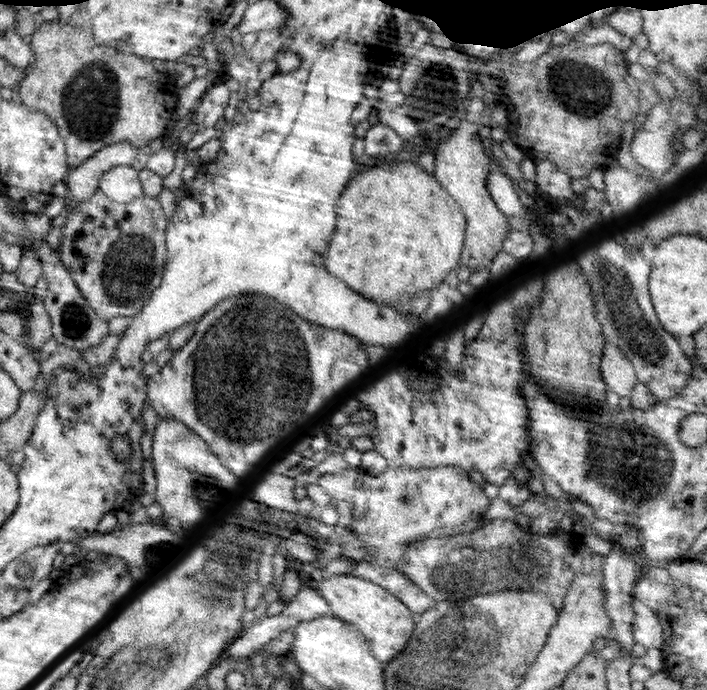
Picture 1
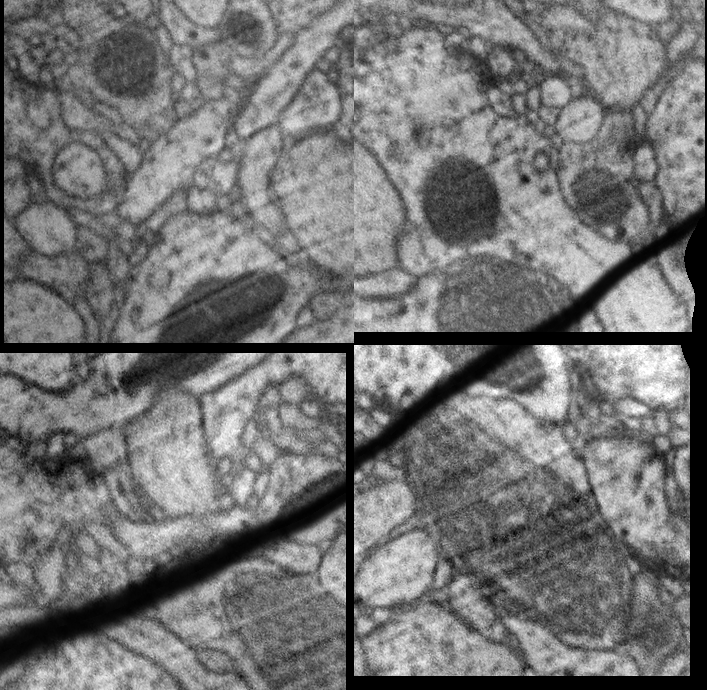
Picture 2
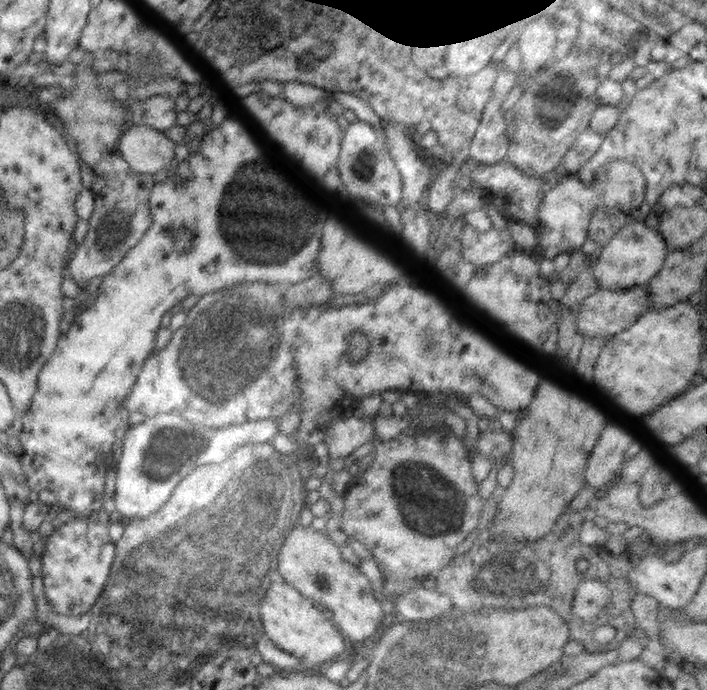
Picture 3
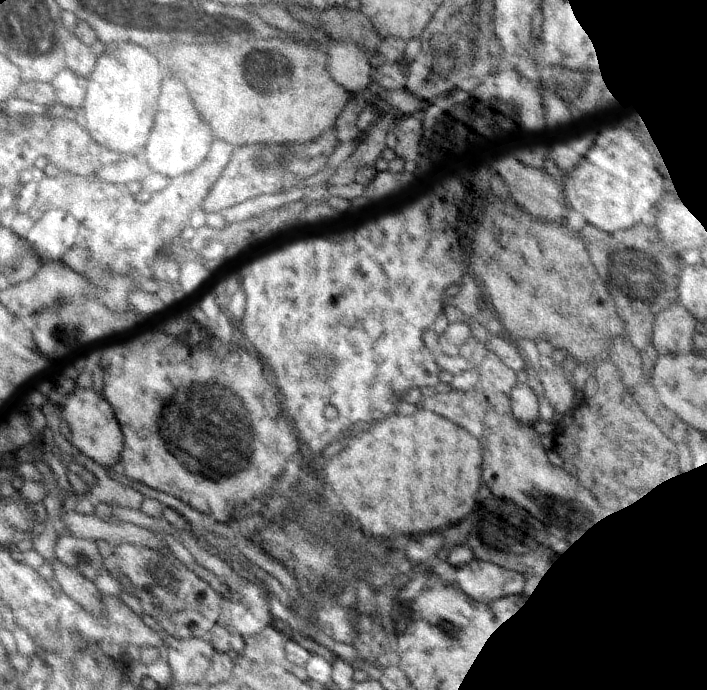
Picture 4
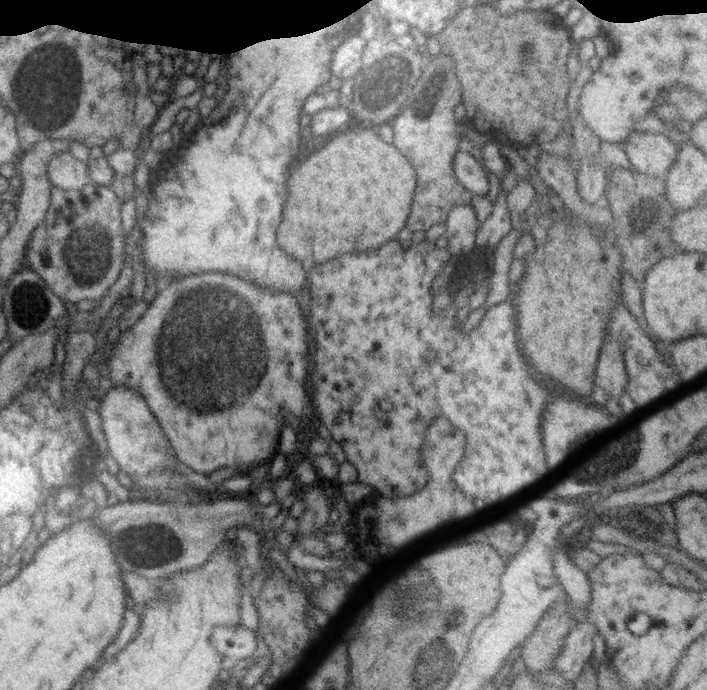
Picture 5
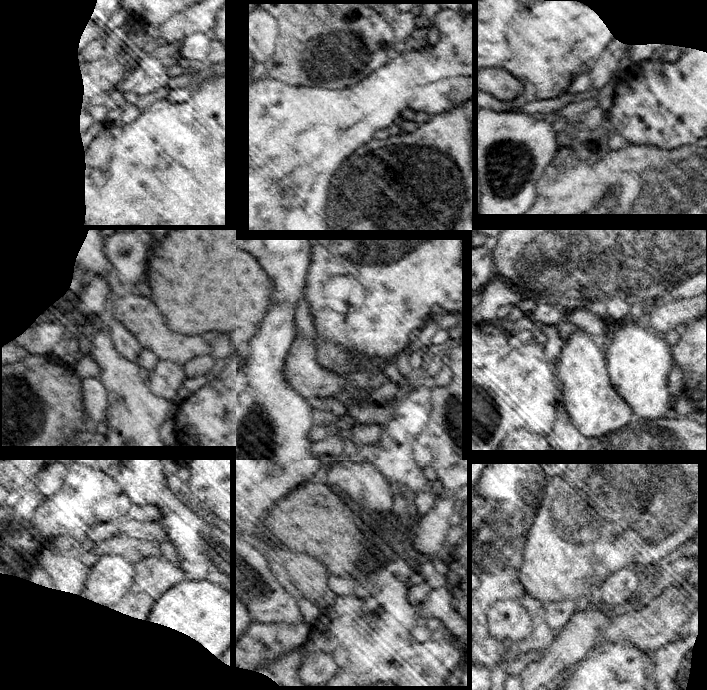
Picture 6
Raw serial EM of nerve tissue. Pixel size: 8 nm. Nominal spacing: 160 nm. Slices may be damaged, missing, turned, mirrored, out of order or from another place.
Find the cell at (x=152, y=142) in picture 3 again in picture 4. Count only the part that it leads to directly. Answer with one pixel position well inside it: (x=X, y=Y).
(x=188, y=658)

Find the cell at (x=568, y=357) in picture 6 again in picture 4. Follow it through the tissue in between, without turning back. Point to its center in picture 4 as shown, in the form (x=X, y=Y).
(x=182, y=134)

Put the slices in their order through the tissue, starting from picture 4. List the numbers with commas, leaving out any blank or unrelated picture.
4, 5, 1, 6, 2, 3

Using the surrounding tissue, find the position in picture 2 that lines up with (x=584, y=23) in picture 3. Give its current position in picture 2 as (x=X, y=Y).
(x=97, y=2)

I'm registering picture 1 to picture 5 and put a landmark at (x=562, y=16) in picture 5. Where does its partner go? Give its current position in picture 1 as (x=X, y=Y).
(x=611, y=45)

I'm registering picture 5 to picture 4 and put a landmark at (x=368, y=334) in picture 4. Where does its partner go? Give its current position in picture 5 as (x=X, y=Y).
(x=394, y=321)

